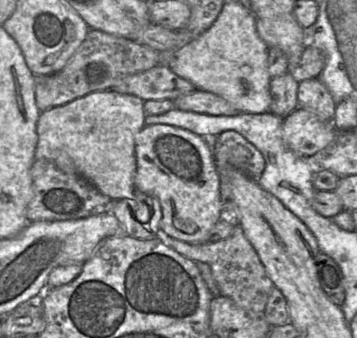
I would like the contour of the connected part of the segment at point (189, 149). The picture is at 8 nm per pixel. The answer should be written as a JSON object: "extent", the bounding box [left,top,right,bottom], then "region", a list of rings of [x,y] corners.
{"extent":[134,124,220,244],"region":[[[166,124],[145,125],[135,137],[134,187],[158,199],[162,209],[160,231],[190,244],[207,243],[208,234],[220,221],[220,176],[209,141],[188,130]]]}

